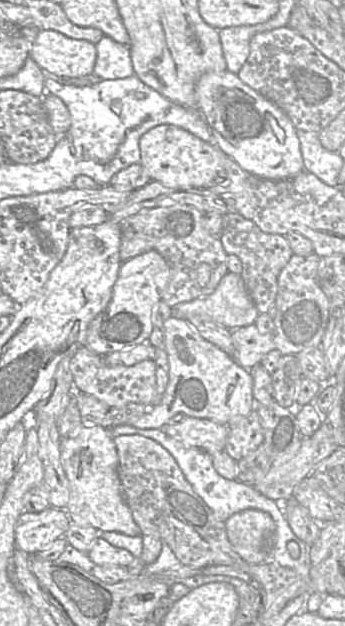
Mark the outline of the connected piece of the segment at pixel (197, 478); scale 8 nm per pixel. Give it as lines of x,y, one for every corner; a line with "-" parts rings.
121,424
110,429
113,436
121,435
142,435
155,440
162,445
176,460
181,468
185,478
191,484
194,491
205,501
212,509
216,517
222,521
227,521
236,512
246,509
257,509
267,512
271,515
275,523
275,531
270,542
270,553
275,548
275,553
279,554
285,564
293,565
293,561
299,560
302,556
299,547
300,555
297,558
292,557
288,550
288,543
291,541
299,541
300,539
292,531
289,521
287,520
282,502
276,502
269,499
255,490
252,486
239,482
237,479
226,479
222,477
213,466
213,457
209,453
200,449
190,449
184,447
180,442
166,435
161,429
139,429
129,424

